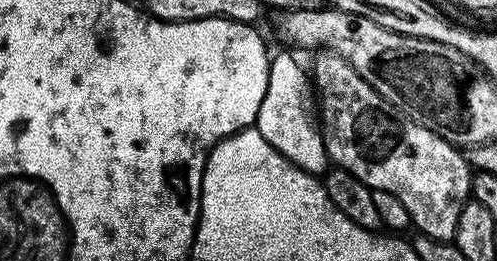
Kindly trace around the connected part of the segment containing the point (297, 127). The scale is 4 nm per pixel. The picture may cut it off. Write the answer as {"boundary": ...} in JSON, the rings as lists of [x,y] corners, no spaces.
{"boundary":[[[291,55],[274,56],[269,69],[269,85],[261,101],[257,129],[277,153],[286,157],[294,167],[319,177],[328,170],[329,156],[323,143],[323,132],[317,118],[317,99],[305,67]]]}

